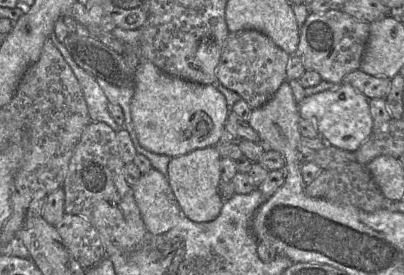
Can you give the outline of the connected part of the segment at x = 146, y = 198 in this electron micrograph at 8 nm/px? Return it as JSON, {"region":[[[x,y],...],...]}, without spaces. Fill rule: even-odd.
{"region":[[[154,168],[141,176],[133,193],[145,227],[153,236],[168,232],[182,217],[167,178]]]}

